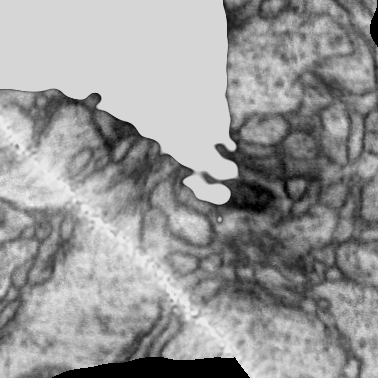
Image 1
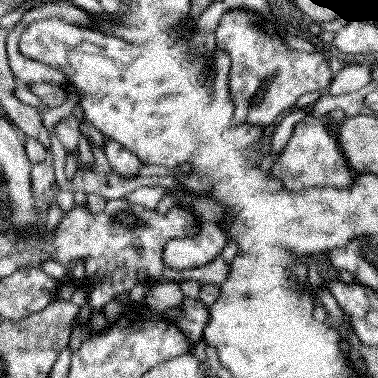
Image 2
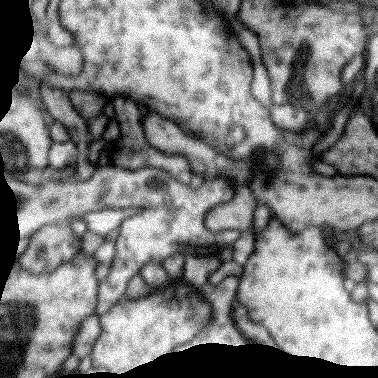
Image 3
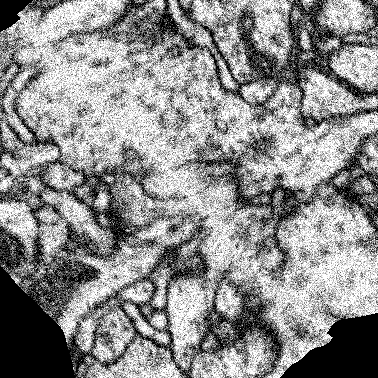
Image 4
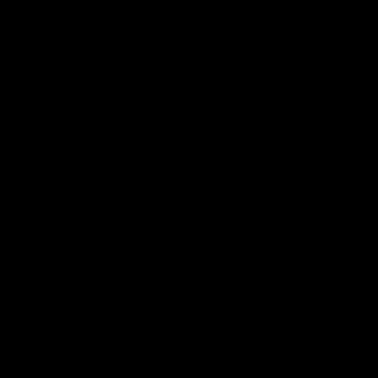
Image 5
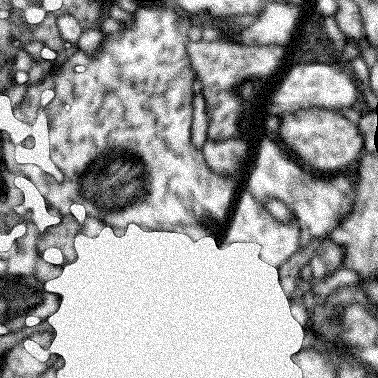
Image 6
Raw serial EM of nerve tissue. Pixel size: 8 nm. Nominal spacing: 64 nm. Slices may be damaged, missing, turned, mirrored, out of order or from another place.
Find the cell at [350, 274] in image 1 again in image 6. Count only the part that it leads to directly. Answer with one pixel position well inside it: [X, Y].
[23, 364]

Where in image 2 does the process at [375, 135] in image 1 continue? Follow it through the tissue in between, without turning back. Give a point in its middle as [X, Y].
[35, 152]

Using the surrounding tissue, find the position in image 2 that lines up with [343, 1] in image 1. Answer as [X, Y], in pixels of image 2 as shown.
[35, 2]

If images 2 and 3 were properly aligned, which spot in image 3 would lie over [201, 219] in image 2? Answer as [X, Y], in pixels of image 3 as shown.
[240, 177]

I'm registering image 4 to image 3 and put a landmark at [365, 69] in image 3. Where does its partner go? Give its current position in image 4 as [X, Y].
[301, 25]

